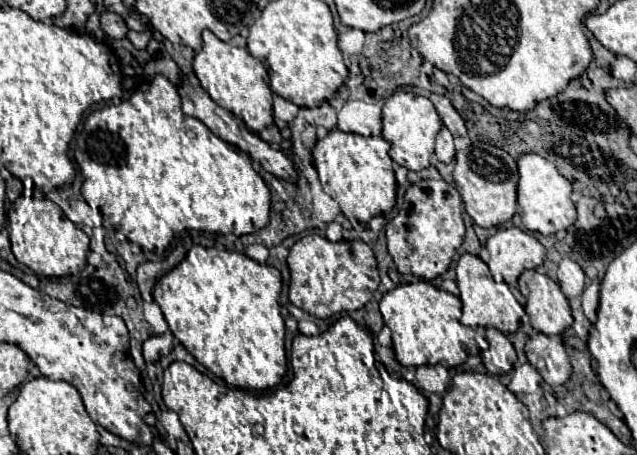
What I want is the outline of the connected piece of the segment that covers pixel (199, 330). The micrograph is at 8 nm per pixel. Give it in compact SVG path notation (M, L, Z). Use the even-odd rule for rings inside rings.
M191 247L185 259L165 273L153 287L153 299L161 307L173 337L215 377L237 389L267 389L281 381L287 371L285 323L279 311L281 273L275 267L255 263L243 253Z

